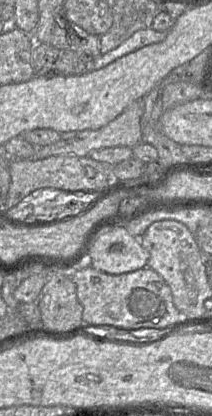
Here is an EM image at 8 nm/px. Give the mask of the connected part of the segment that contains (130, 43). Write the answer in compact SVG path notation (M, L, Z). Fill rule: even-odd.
M152 28L138 30L115 49L110 50L101 57L94 58L93 69L101 69L128 53L161 42L167 37L167 34L168 31L155 31Z

